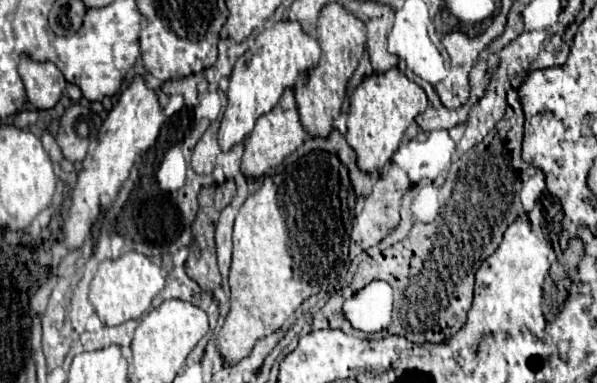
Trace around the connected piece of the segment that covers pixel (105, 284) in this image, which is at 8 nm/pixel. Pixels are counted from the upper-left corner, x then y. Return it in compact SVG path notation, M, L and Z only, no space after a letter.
M128 251L116 261L100 263L90 285L90 301L102 323L122 325L130 319L140 319L150 309L152 299L164 289L164 285L166 285L166 279L160 267L156 267L146 255Z

